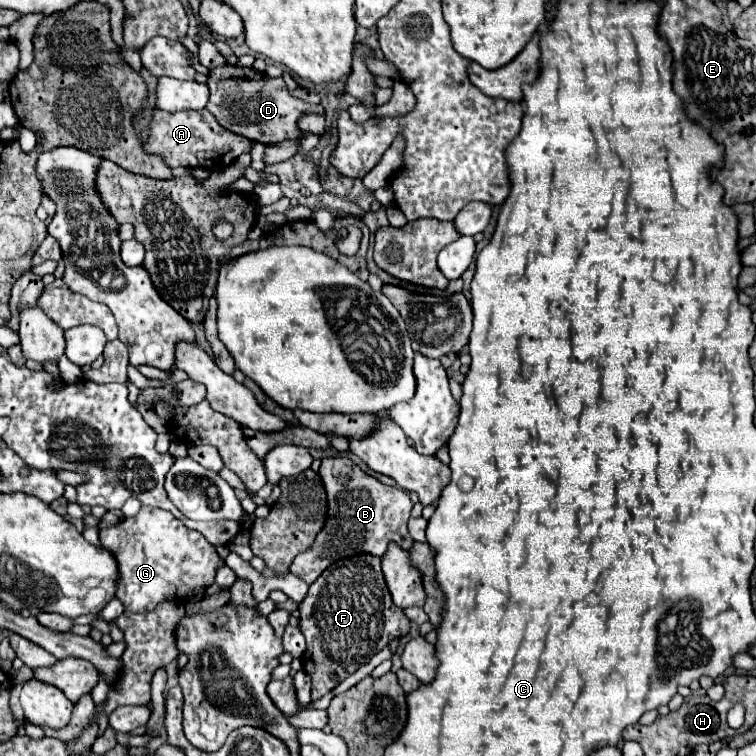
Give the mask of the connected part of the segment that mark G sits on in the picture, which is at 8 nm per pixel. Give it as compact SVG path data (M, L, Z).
M142 507L138 515L128 517L128 519L124 519L122 523L118 523L114 527L100 529L100 543L102 543L102 547L110 549L114 553L116 561L118 561L120 581L118 581L116 597L124 603L124 609L132 611L132 613L148 613L158 603L162 603L166 599L186 599L188 591L192 591L196 587L212 585L216 569L224 563L218 557L214 545L210 545L204 539L204 535L184 527L168 511L156 509L156 507Z

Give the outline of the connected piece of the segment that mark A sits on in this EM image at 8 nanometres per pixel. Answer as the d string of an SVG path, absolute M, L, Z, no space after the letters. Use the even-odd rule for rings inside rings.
M154 109L152 119L150 119L150 131L148 131L148 141L144 143L144 149L150 155L160 155L168 167L202 167L208 171L218 171L220 167L232 165L242 153L252 151L252 141L234 135L230 131L224 131L212 119L208 111L178 111L178 113L168 113Z

